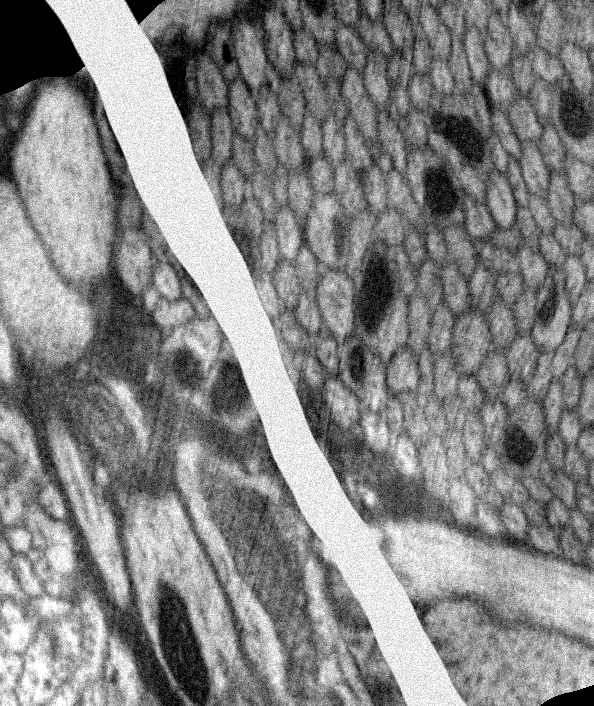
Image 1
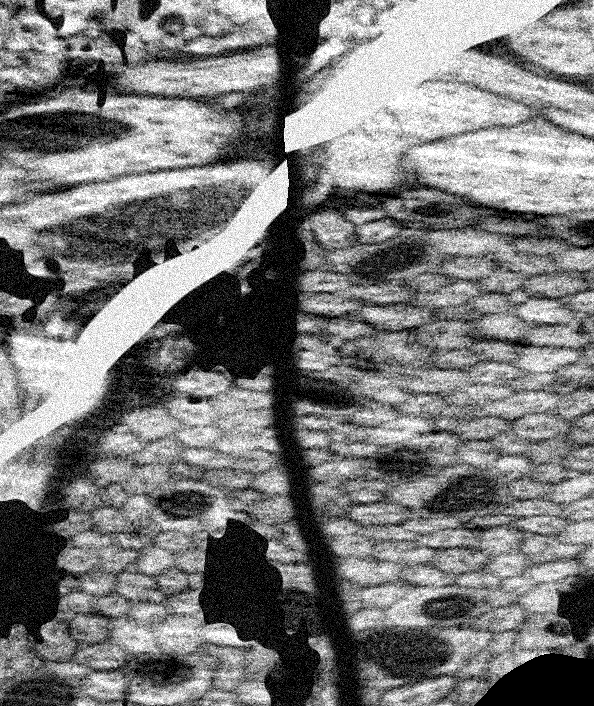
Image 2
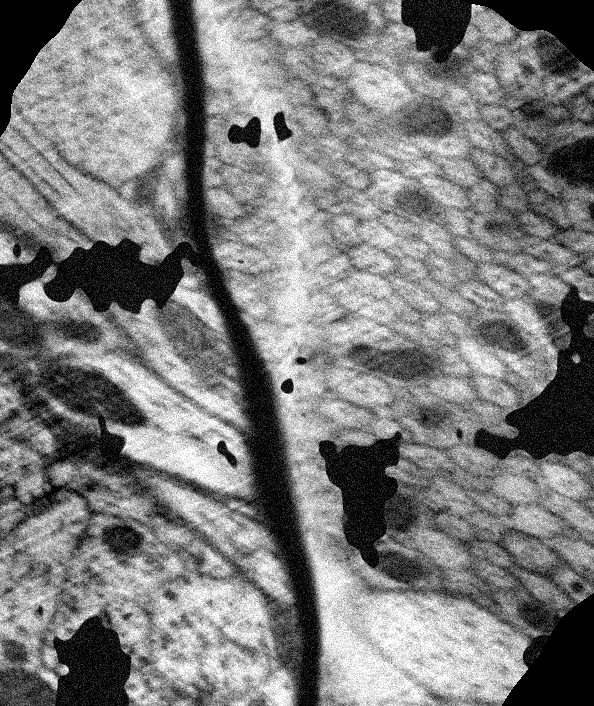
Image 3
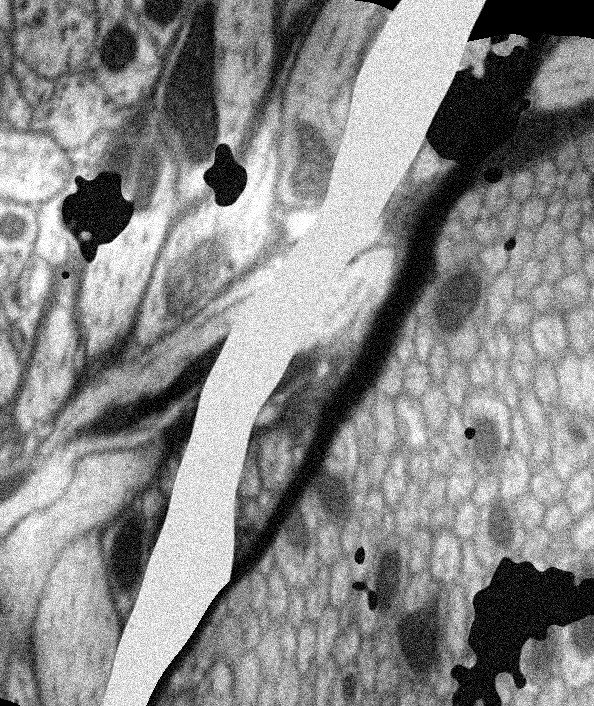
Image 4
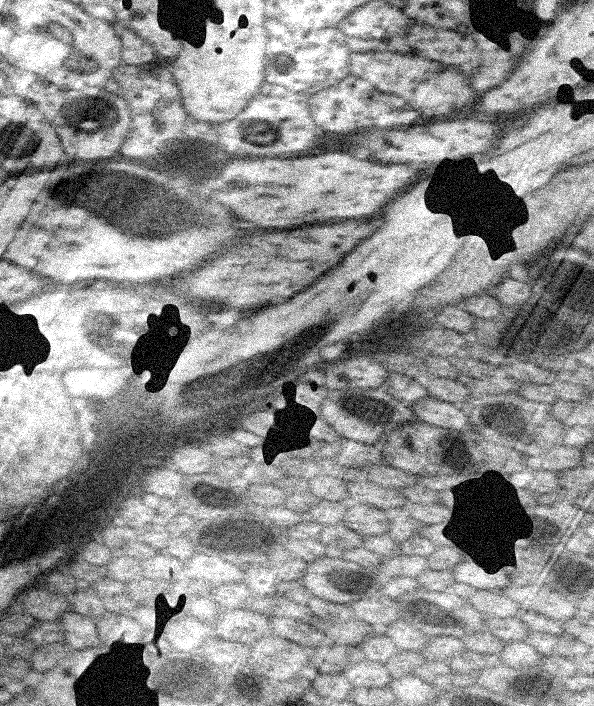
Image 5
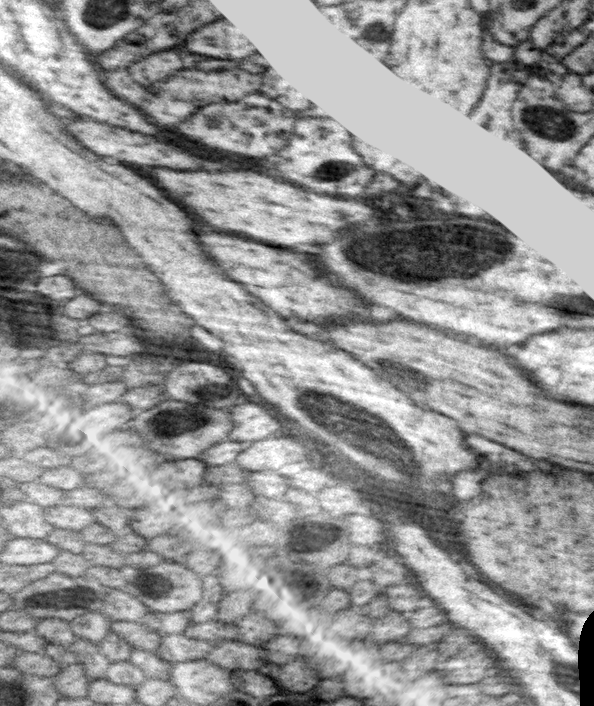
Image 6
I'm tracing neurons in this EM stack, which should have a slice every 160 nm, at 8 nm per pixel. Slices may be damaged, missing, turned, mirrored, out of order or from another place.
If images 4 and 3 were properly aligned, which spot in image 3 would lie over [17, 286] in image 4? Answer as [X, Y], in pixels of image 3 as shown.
[189, 562]

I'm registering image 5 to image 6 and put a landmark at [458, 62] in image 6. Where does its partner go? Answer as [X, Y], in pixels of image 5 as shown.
[200, 74]

